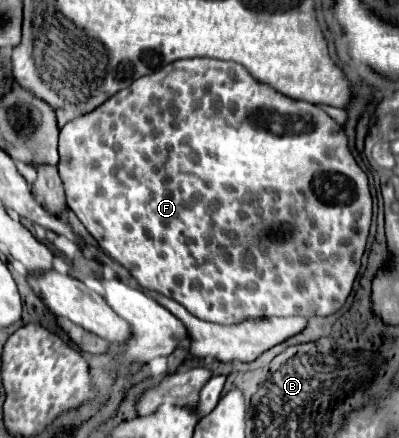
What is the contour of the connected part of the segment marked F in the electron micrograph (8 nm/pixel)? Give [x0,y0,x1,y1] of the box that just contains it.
[58,58,372,324]

